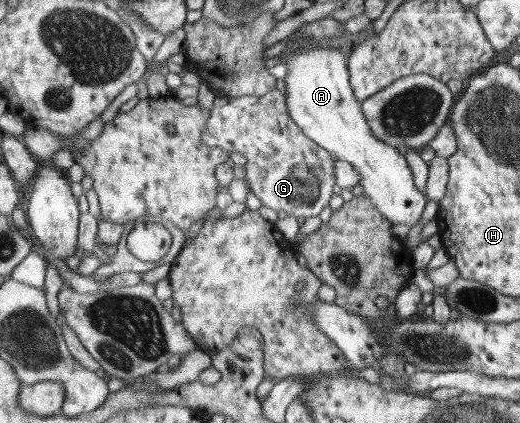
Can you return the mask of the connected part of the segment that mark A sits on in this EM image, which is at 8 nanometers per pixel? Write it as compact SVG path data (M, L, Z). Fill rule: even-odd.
M329 47L324 50L297 50L286 57L285 63L289 69L285 77L288 116L336 159L356 166L362 173L360 185L364 194L372 199L386 218L394 224L416 224L429 197L416 186L405 152L374 136L366 114L362 112L362 102L355 98L346 54Z

